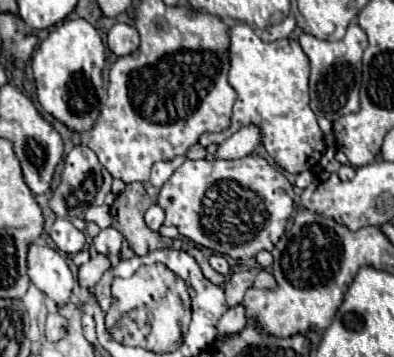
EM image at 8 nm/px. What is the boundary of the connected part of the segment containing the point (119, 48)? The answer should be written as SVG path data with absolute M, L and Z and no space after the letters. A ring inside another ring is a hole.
M114 24L108 32L108 48L116 56L128 56L140 46L140 36L138 30L130 24Z

